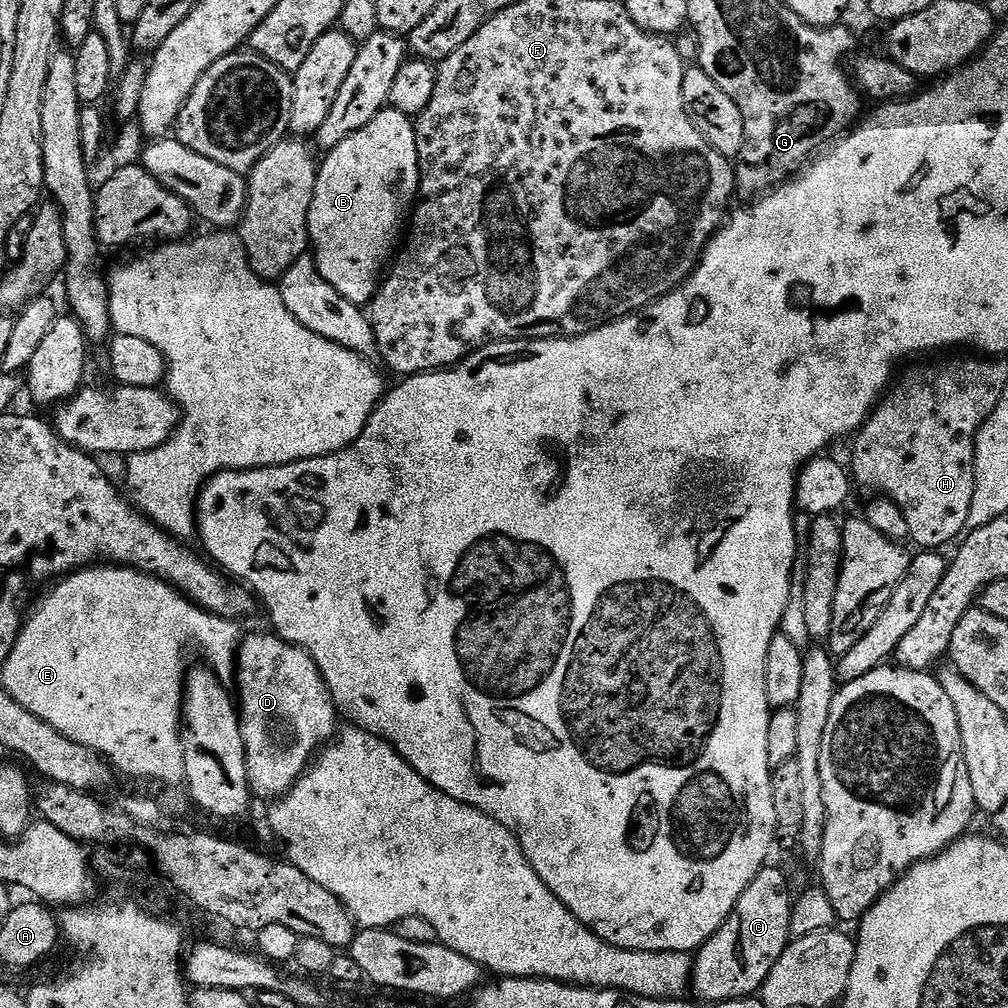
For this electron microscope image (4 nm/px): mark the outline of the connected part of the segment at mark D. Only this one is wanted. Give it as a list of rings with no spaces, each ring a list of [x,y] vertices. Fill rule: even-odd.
[[[275,634],[245,635],[240,641],[236,657],[235,683],[240,683],[238,711],[242,742],[246,746],[248,781],[257,797],[285,796],[308,771],[314,757],[337,735],[338,713],[330,690],[318,670],[312,655],[299,644],[288,644]]]

